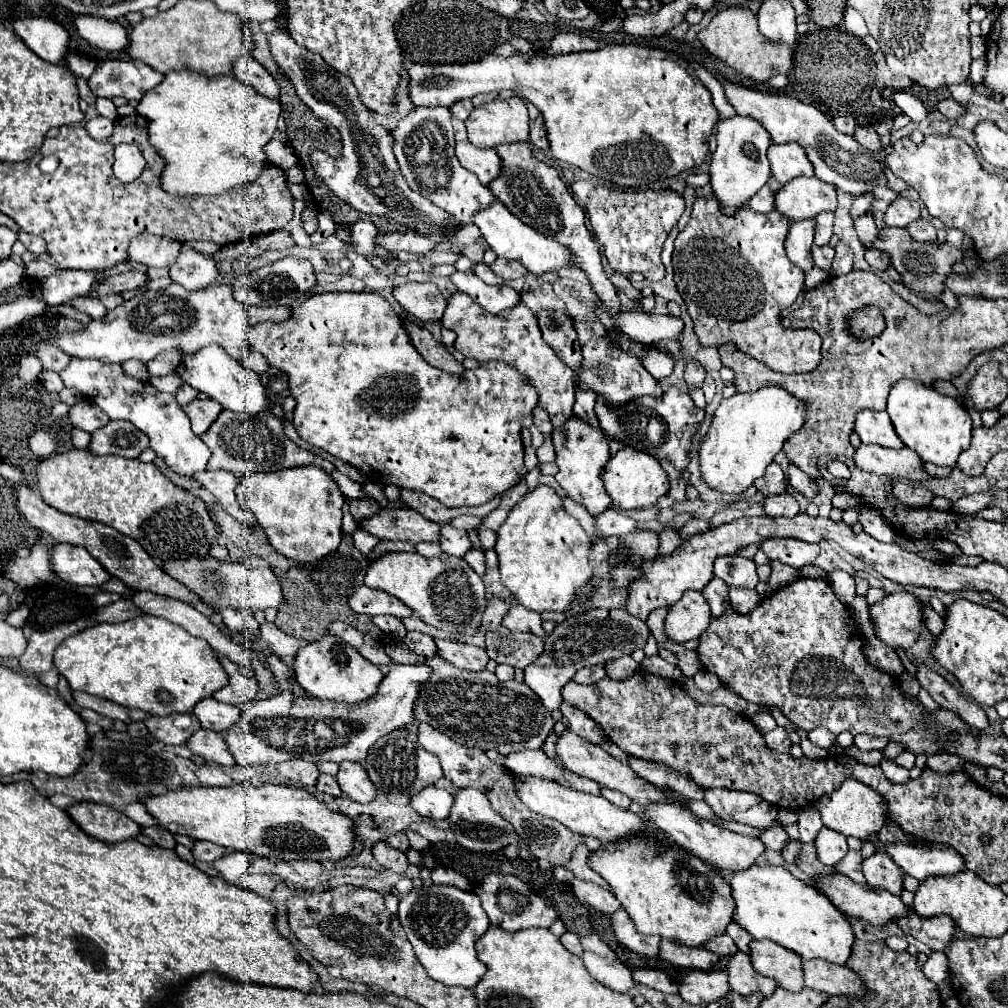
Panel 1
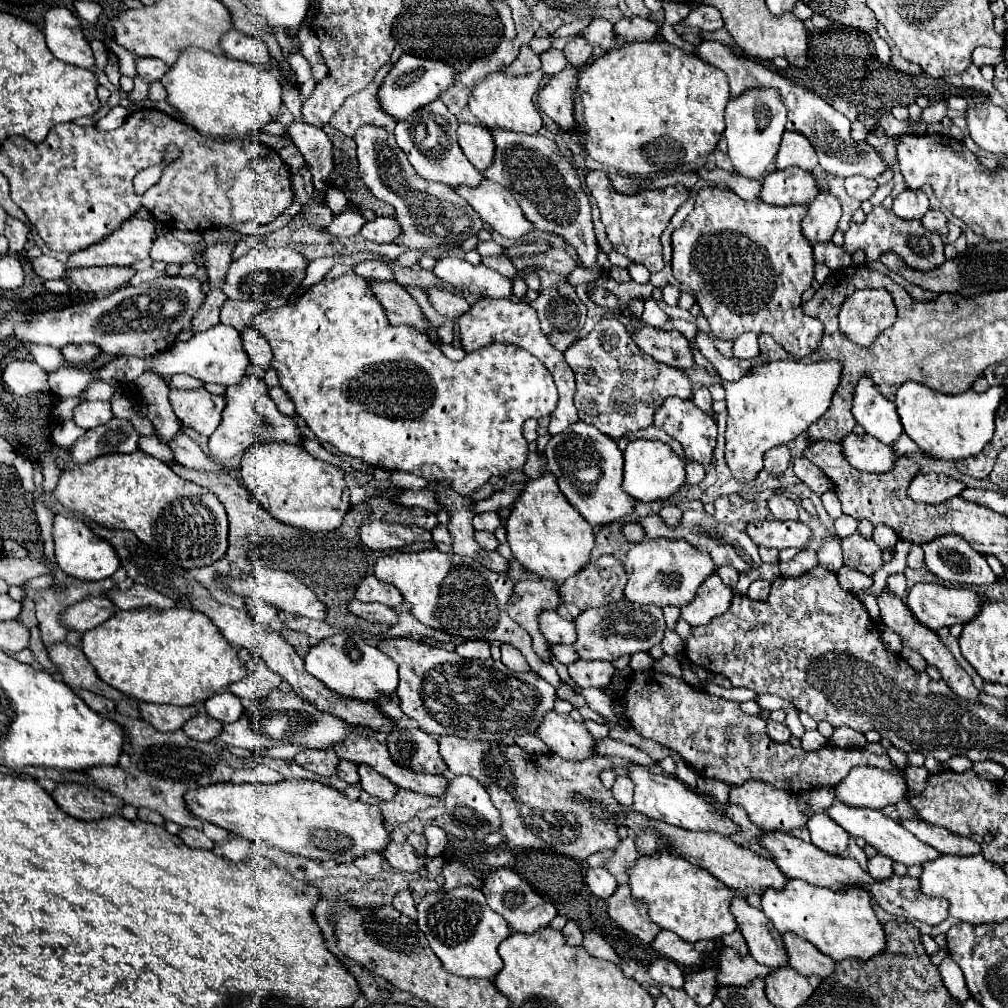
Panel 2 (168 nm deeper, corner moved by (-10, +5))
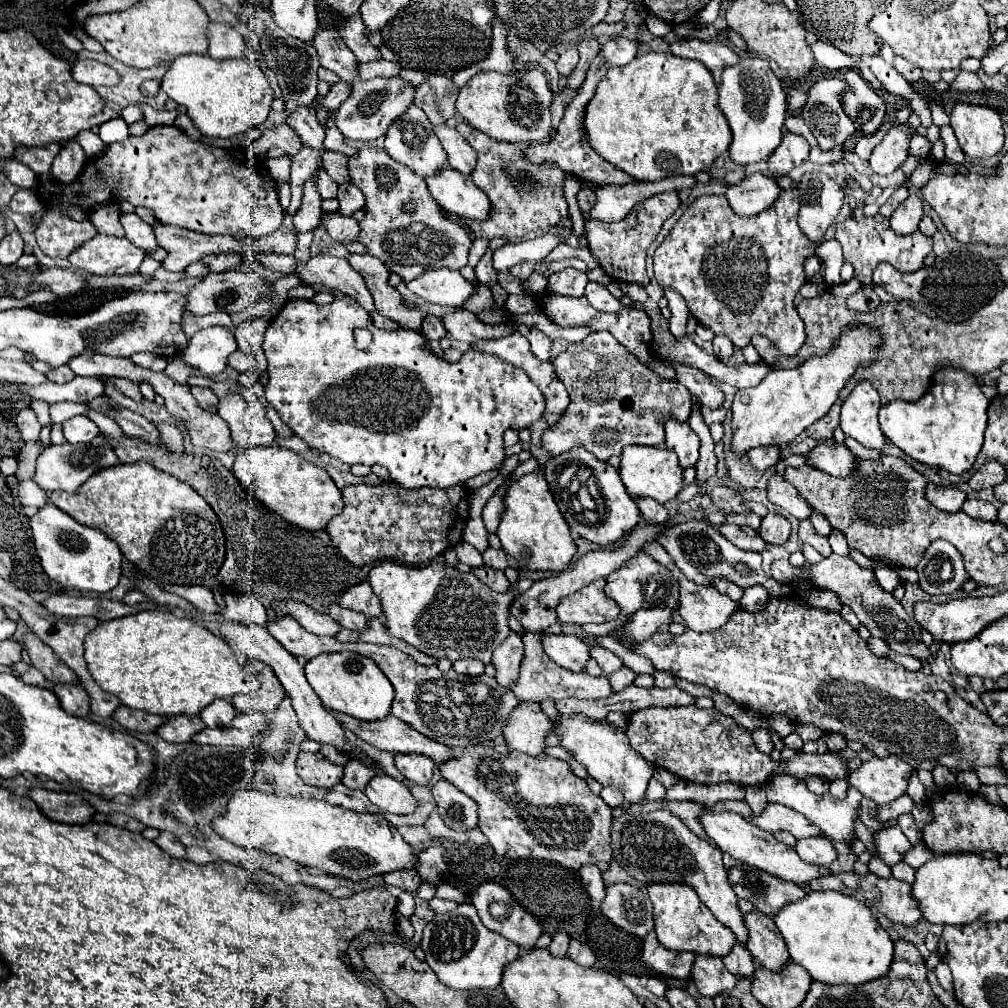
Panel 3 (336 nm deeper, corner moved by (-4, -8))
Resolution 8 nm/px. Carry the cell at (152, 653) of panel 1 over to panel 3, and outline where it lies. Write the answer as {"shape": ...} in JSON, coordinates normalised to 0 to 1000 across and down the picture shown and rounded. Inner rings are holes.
{"shape":[[[143,605],[131,611],[99,617],[95,625],[85,633],[83,653],[87,659],[87,667],[103,687],[117,690],[123,700],[143,704],[147,708],[196,710],[202,700],[216,692],[254,687],[254,671],[246,669],[238,661],[232,647],[218,631],[212,631],[198,617],[177,613],[167,605]]]}

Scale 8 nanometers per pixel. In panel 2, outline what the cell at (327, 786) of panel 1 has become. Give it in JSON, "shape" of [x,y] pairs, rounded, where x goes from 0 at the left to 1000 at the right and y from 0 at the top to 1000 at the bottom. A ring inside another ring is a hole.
{"shape":[[[337,755],[333,769],[337,773],[341,773],[343,777],[347,777],[347,779],[355,779],[355,775],[357,775],[357,771],[355,771],[355,759],[351,759],[347,755]]]}

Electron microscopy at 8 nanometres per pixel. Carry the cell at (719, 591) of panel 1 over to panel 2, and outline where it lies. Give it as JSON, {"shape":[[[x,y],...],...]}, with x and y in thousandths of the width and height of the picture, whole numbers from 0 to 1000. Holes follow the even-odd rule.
{"shape":[[[718,561],[718,563],[712,563],[710,568],[716,572],[716,576],[718,576],[722,582],[726,582],[726,584],[730,582],[730,578],[732,578],[732,566],[730,566],[728,563]]]}

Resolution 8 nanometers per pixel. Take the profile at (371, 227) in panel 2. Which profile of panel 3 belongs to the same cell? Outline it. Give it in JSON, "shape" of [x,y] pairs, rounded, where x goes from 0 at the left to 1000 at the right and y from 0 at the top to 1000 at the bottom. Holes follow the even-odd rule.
{"shape":[[[321,212],[319,214],[319,222],[323,226],[323,230],[339,240],[339,242],[349,242],[349,240],[355,240],[355,232],[357,232],[357,224],[351,216],[345,216],[345,214],[337,214],[337,212]]]}

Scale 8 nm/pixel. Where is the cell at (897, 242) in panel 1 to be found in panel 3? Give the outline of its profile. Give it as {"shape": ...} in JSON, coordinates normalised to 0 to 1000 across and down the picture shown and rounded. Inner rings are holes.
{"shape":[[[873,212],[863,214],[863,216],[855,214],[851,220],[847,216],[841,216],[839,220],[829,224],[829,238],[835,242],[837,258],[847,262],[847,274],[851,278],[855,278],[855,282],[857,282],[857,288],[851,288],[849,292],[845,292],[839,298],[839,304],[847,310],[863,310],[863,308],[869,308],[869,304],[873,304],[869,290],[863,286],[865,270],[871,260],[883,260],[893,270],[911,270],[913,266],[917,266],[917,256],[925,250],[925,242],[927,242],[925,236],[915,230],[907,230],[903,234],[891,234],[883,226],[881,216],[877,216]]]}

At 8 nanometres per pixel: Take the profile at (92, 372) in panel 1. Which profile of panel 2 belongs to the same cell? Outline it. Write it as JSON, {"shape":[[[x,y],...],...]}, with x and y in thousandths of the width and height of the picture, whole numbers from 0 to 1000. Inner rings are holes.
{"shape":[[[24,340],[24,344],[28,346],[28,350],[32,352],[32,356],[44,364],[44,366],[58,366],[63,364],[62,360],[62,350],[54,344],[48,342],[36,342],[36,340]]]}

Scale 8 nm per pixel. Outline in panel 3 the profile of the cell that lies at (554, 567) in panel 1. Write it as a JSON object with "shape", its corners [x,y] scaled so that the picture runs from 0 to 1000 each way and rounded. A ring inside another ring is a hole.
{"shape":[[[538,466],[514,474],[502,486],[502,508],[492,530],[498,538],[500,548],[504,548],[518,565],[558,567],[573,550],[571,540],[565,532],[565,522],[558,514]]]}

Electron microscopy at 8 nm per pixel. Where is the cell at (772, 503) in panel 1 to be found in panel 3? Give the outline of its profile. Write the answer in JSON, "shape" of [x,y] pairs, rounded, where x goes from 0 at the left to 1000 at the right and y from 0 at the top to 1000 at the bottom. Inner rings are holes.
{"shape":[[[760,510],[756,514],[756,522],[752,530],[762,540],[778,540],[784,532],[784,518],[776,510]]]}

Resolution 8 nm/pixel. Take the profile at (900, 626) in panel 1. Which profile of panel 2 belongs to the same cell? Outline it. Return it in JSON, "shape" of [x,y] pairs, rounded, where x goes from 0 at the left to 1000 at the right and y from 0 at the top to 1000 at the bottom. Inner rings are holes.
{"shape":[[[911,578],[907,580],[901,588],[899,588],[899,600],[903,602],[903,606],[907,608],[907,612],[923,622],[925,626],[931,626],[933,622],[944,622],[948,618],[960,618],[964,616],[964,612],[968,612],[972,608],[974,596],[976,592],[964,584],[940,584],[937,580],[929,580],[929,578]]]}

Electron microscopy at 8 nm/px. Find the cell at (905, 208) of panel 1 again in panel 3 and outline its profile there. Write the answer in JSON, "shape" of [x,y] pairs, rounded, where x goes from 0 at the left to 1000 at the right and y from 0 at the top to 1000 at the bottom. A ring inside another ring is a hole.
{"shape":[[[903,192],[883,214],[883,224],[889,232],[905,232],[911,228],[911,222],[915,218],[915,198],[909,192]]]}

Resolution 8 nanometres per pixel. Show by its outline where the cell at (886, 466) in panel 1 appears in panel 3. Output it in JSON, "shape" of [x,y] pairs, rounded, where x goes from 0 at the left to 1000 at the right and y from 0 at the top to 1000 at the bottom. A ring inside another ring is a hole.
{"shape":[[[817,438],[817,440],[810,442],[802,450],[802,460],[804,462],[810,462],[812,466],[821,468],[823,472],[841,474],[841,472],[849,470],[851,452],[839,440]]]}

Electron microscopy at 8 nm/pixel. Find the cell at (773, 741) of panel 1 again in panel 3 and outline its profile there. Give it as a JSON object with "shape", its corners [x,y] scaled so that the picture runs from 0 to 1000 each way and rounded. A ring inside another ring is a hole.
{"shape":[[[752,722],[752,724],[748,724],[748,726],[746,726],[746,732],[748,732],[748,736],[750,736],[750,742],[752,742],[754,746],[760,746],[760,748],[764,748],[764,746],[768,744],[768,738],[766,738],[766,732],[764,732],[762,724],[758,724],[758,722]]]}

